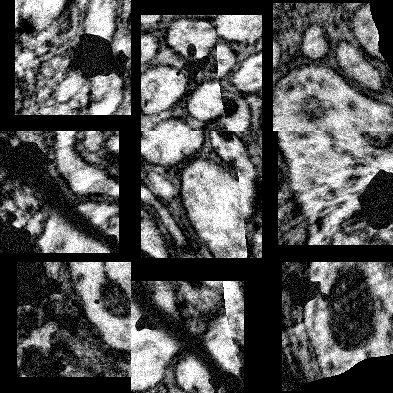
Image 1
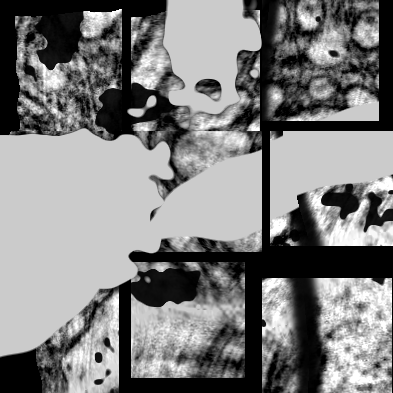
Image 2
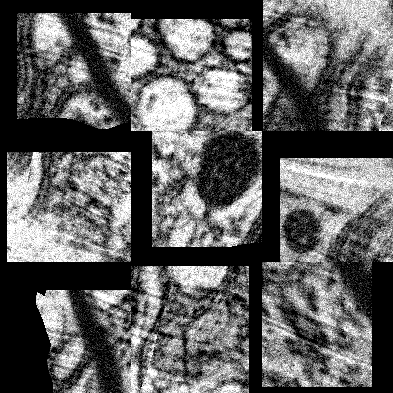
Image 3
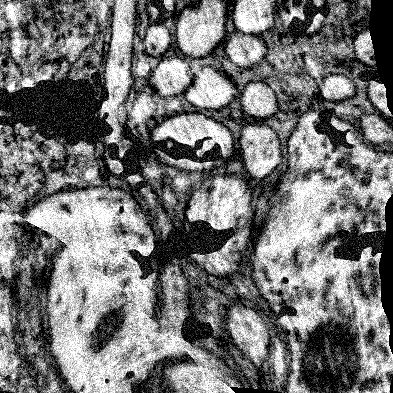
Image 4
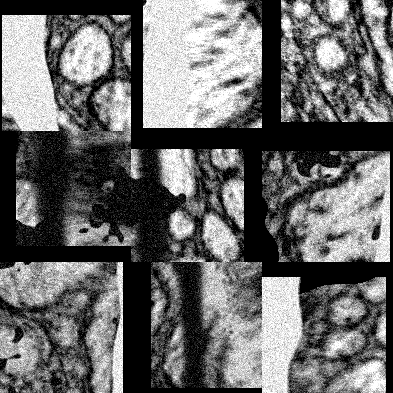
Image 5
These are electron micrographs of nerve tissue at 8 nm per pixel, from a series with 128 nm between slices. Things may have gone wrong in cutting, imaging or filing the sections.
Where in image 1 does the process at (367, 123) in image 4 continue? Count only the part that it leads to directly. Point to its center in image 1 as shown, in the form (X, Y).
(351, 61)

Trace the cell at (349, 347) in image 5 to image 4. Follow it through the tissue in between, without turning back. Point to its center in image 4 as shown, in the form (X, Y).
(158, 39)

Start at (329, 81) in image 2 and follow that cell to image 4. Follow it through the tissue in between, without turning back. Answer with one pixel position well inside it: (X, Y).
(338, 88)

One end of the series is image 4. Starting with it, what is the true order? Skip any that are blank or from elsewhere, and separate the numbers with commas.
4, 3, 1, 2, 5

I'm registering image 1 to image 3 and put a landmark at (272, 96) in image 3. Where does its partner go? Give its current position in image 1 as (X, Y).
(297, 214)

